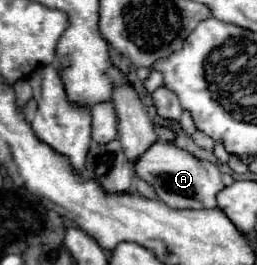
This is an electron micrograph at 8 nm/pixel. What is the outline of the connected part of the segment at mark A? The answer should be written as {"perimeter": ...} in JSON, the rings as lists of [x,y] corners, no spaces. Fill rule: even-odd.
{"perimeter":[[[155,141],[155,145],[151,145],[151,149],[147,149],[147,153],[139,157],[139,161],[135,161],[133,173],[141,181],[151,183],[157,197],[173,209],[213,209],[217,205],[217,193],[225,187],[217,165],[201,161],[193,157],[189,151],[163,141]]]}

